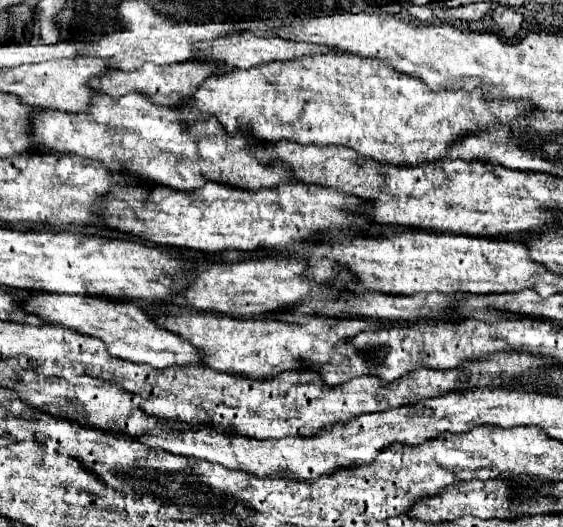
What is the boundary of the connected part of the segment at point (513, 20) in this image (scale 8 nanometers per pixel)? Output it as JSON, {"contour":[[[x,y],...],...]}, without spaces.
{"contour":[[[496,6],[492,12],[492,18],[508,38],[512,38],[522,26],[522,14],[510,6]]]}

